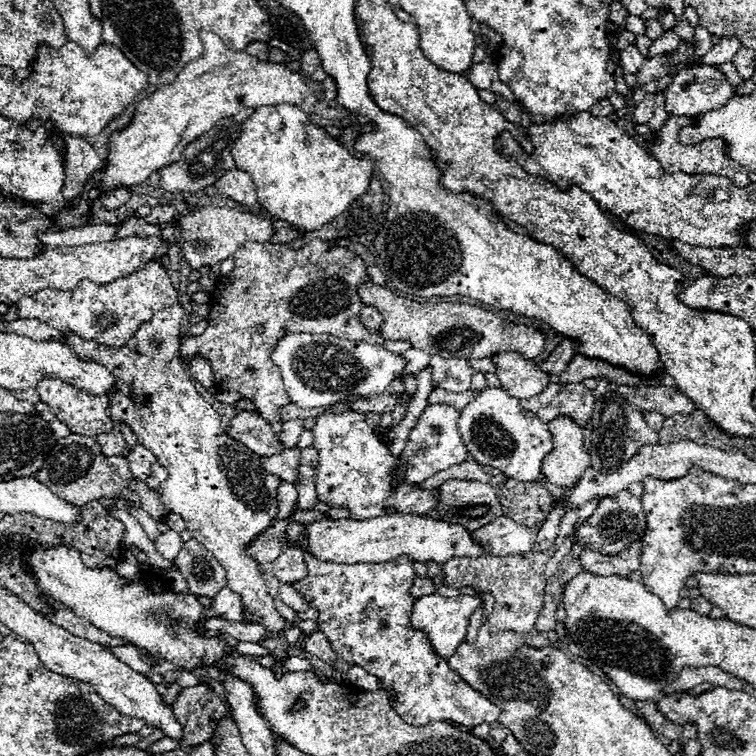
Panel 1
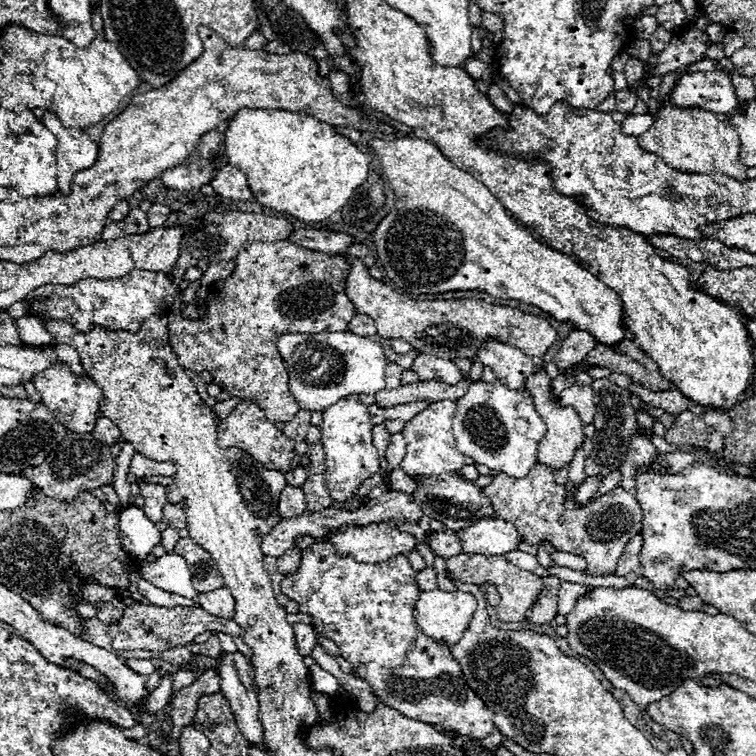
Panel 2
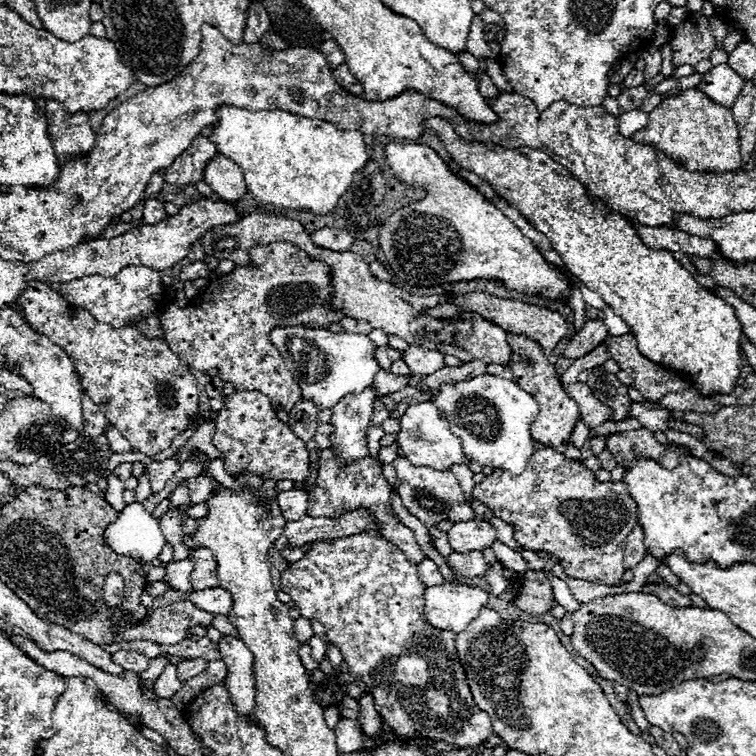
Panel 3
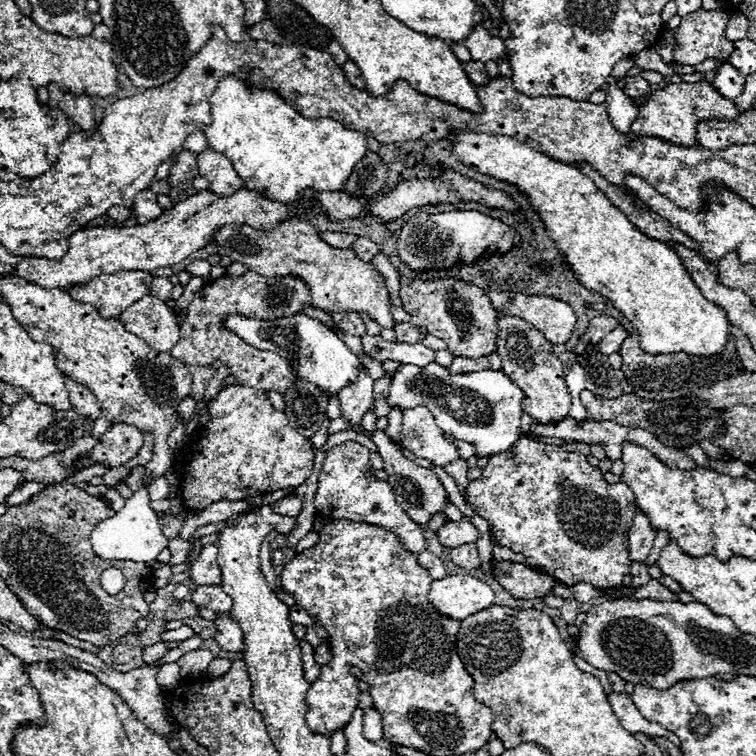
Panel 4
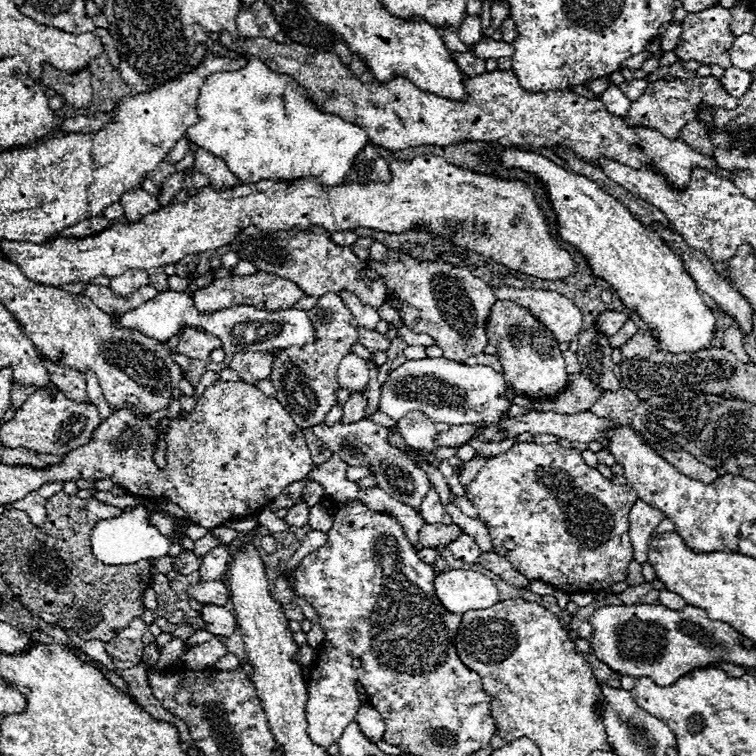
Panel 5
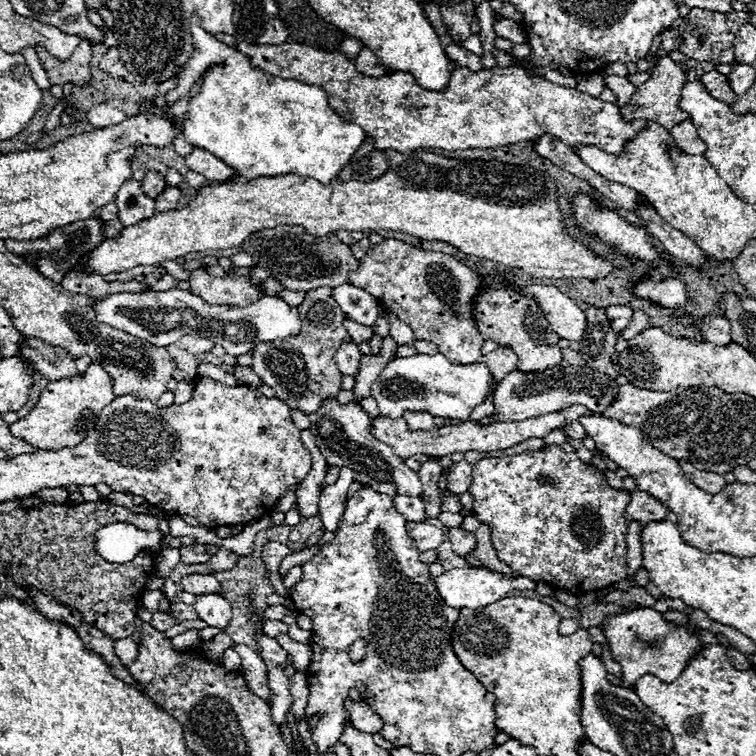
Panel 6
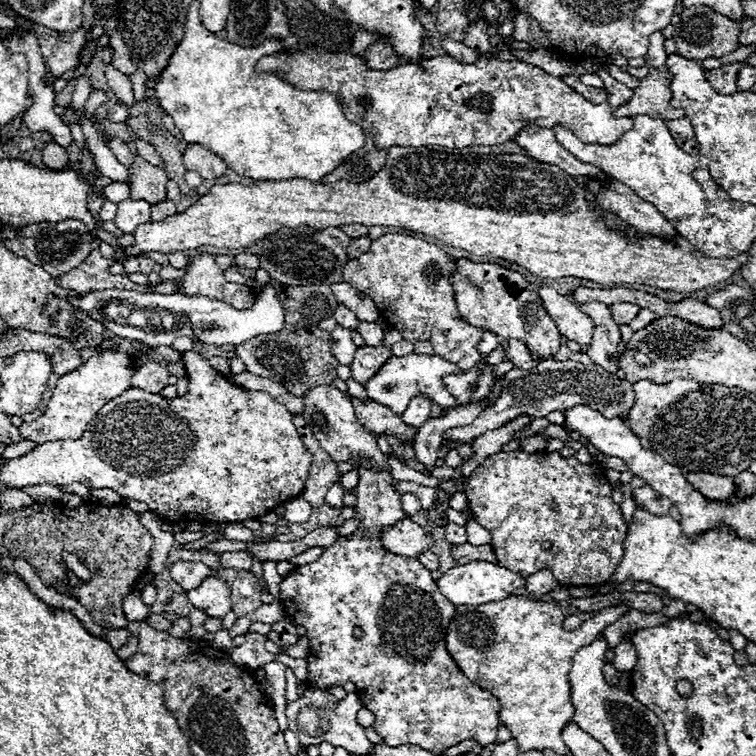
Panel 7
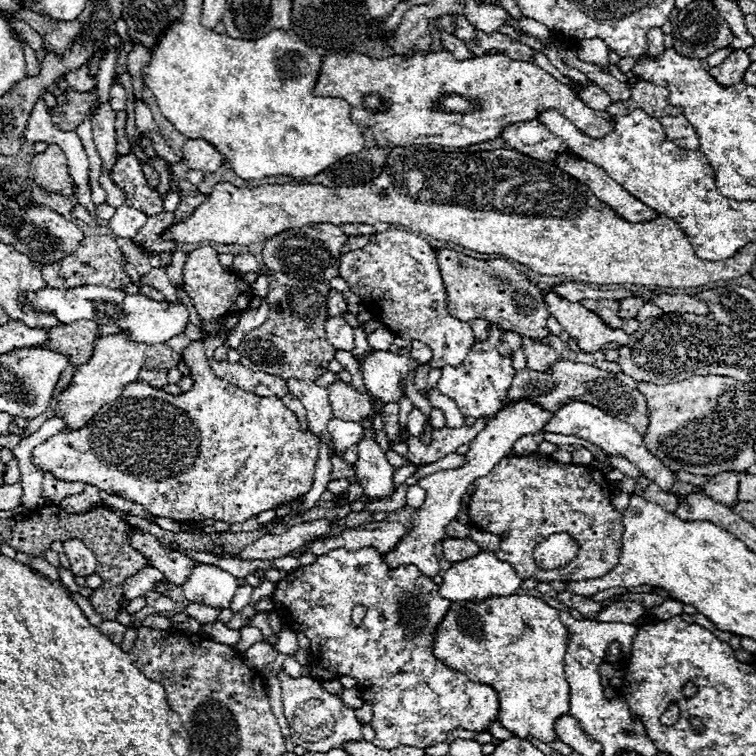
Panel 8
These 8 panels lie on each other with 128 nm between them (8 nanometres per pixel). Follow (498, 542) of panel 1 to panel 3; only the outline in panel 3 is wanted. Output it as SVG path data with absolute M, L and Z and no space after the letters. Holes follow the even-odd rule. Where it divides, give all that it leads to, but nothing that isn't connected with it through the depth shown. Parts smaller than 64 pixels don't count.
M484 520L456 522L446 534L450 538L450 546L454 546L454 550L462 550L462 552L486 550L496 542L494 526Z

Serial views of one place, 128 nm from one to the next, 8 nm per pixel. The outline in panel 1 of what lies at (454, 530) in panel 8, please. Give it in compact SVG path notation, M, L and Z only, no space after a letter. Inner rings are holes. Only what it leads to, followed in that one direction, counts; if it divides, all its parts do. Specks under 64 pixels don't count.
M578 510L566 512L560 522L560 530L558 530L554 546L544 552L526 552L526 554L518 554L518 556L488 556L488 554L484 554L484 556L448 560L442 564L444 586L450 586L450 588L468 586L468 588L476 588L484 594L494 596L494 600L496 600L494 608L484 622L492 636L508 632L508 630L528 636L534 632L536 618L544 606L544 586L546 586L544 566L546 566L548 558L558 550L558 546L572 534L576 520L578 520Z

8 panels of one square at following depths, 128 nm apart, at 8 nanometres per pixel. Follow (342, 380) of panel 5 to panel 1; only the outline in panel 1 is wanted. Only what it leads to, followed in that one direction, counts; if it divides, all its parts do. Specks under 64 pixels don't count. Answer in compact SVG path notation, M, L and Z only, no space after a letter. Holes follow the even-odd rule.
M324 412L316 418L312 430L314 448L318 450L316 468L316 496L330 508L346 508L352 520L366 520L372 516L394 514L394 508L386 508L386 498L394 492L392 482L402 480L406 466L400 456L394 456L384 442L378 440L374 428L368 426L364 414Z

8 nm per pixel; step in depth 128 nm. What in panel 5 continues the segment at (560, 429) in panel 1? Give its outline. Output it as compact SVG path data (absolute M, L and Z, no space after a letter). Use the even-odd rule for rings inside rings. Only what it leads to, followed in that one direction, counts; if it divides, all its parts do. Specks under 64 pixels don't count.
M512 300L494 302L486 322L486 332L488 342L498 348L502 372L506 374L506 382L516 394L524 394L530 400L552 400L568 386L570 378L566 374L566 364L562 352L558 350L556 338L526 308L514 304Z

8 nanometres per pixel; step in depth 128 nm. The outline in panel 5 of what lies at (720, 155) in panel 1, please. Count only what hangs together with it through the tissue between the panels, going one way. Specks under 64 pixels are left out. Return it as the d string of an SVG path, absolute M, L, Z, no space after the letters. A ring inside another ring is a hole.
M706 76L706 78L700 78L700 80L698 78L694 78L694 80L656 80L656 82L650 82L646 92L630 104L630 110L628 110L628 116L624 118L624 122L628 126L654 128L662 136L666 136L668 140L678 140L680 130L690 120L698 118L700 106L734 110L738 106L738 98L726 94L720 80L714 78L714 76Z

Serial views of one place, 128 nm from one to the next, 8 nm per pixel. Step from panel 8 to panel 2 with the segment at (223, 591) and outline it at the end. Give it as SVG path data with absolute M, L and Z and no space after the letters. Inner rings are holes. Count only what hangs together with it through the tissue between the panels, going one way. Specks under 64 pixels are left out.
M240 652L224 656L220 666L220 692L228 700L242 736L250 744L264 746L258 690L250 678L250 664Z

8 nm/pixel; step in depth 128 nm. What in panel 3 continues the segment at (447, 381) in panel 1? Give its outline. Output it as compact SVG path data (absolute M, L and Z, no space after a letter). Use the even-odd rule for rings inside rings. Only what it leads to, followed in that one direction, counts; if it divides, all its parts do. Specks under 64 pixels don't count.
M414 344L404 352L404 362L408 364L408 368L414 376L428 376L434 370L440 370L442 366L446 366L444 356L440 352L424 350Z

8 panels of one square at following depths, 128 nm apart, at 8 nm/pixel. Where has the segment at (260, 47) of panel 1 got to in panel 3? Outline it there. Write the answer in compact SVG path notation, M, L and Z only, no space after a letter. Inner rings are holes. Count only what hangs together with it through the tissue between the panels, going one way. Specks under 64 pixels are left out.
M252 2L250 10L248 10L248 22L246 22L246 30L244 30L244 42L246 44L254 44L260 40L260 36L264 36L268 32L270 26L270 18L268 12L262 8L260 2Z

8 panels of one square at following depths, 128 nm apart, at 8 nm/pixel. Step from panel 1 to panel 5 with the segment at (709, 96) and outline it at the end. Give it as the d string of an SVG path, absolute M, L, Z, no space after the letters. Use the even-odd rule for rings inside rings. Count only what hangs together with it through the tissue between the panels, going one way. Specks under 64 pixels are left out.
M732 66L724 70L724 76L720 78L720 84L726 88L726 92L734 98L740 98L748 92L750 84L752 84L752 78L750 78L750 72L746 70L734 70Z

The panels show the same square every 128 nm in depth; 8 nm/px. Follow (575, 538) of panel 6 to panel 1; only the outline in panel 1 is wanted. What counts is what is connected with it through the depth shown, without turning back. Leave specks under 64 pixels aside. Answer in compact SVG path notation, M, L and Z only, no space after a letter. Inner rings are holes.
M510 480L498 486L498 496L502 498L504 514L522 522L522 526L536 526L546 520L552 510L552 498L544 490L544 480L538 482L518 482ZM622 490L620 494L602 498L596 512L582 526L576 528L576 544L580 544L582 548L614 556L620 550L624 550L626 544L640 540L644 536L644 530L646 530L646 516L642 512L640 498L632 496L628 490Z

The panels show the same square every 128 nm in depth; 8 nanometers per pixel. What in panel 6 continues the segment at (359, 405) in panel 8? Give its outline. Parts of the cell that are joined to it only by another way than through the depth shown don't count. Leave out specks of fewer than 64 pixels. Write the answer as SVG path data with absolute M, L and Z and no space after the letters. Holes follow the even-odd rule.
M570 406L570 408L564 408L560 412L552 412L552 414L546 414L546 416L536 416L536 418L526 418L526 420L514 420L514 422L492 422L492 424L486 424L482 426L480 422L476 420L468 420L468 422L462 422L462 424L456 424L456 426L444 426L444 428L434 428L434 430L420 430L420 432L410 432L404 418L386 418L386 416L378 416L374 418L374 436L382 442L386 442L400 458L412 458L414 454L430 454L430 456L450 456L452 452L468 452L468 450L478 450L478 452L492 452L492 450L504 450L504 448L510 448L522 440L528 440L528 438L544 438L546 434L550 434L552 430L562 430L568 438L576 438L576 440L584 440L586 438L586 430L582 428L580 424L580 416L590 416L594 412L590 412L586 406Z

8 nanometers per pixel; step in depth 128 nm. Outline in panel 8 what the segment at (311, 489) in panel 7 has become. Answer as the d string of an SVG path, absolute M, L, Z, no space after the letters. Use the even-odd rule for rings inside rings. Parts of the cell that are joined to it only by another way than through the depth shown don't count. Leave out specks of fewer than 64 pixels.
M292 394L284 396L284 398L282 398L282 402L286 402L286 406L290 406L290 410L292 410L292 412L298 416L300 428L302 428L302 430L308 430L308 422L306 422L306 410L304 410L302 402L300 402L298 398L294 398ZM332 456L332 472L330 472L330 480L344 480L344 478L352 478L354 476L354 466L348 466L340 456Z

